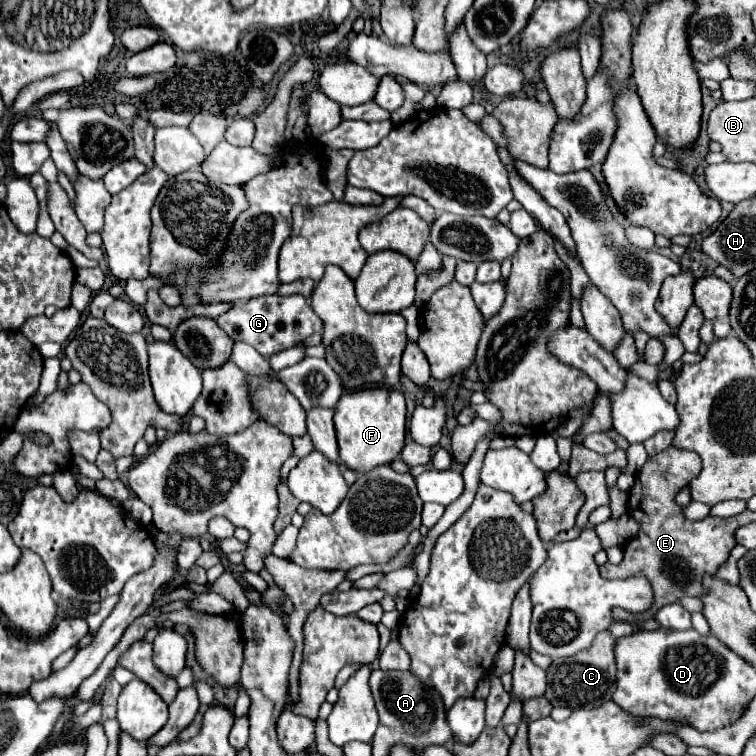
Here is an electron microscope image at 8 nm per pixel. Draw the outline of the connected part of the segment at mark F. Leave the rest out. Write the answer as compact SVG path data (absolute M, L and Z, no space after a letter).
M368 389L342 395L336 405L334 427L338 437L340 461L358 473L390 465L406 445L406 401L396 389Z

